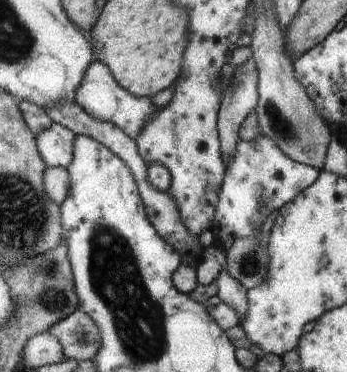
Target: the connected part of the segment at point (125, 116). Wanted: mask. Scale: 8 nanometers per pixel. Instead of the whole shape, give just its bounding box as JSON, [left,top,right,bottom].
[75,60,159,140]

